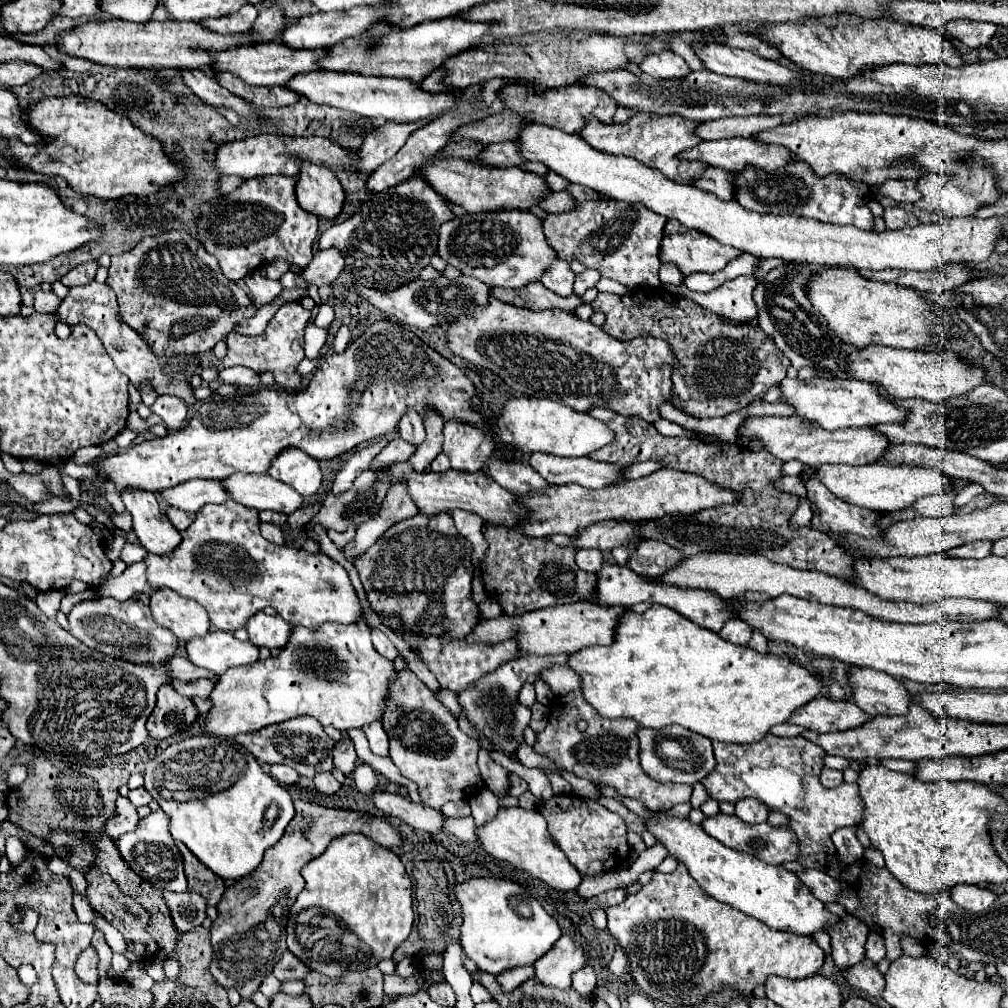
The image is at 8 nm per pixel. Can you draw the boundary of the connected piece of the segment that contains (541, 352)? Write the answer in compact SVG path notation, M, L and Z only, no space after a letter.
M490 298L486 306L474 306L462 318L450 322L446 330L446 344L456 356L498 374L514 392L532 398L554 398L554 402L562 402L578 412L588 412L590 408L600 406L622 416L638 416L646 422L656 422L660 420L658 406L668 402L672 396L670 376L674 354L664 340L646 336L620 342L606 336L604 330L592 322L584 322L564 310L534 312Z

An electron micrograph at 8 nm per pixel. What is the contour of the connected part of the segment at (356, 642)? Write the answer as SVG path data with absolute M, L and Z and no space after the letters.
M326 622L318 628L294 626L288 646L278 656L258 660L250 666L230 668L226 674L220 676L214 692L210 694L214 708L206 718L206 730L216 736L234 738L236 734L256 732L264 726L278 724L288 718L304 714L316 718L322 726L334 726L338 730L362 728L364 724L380 720L384 702L388 698L388 684L394 676L396 668L392 666L392 660L382 658L374 650L370 640L370 628L364 622L354 624Z

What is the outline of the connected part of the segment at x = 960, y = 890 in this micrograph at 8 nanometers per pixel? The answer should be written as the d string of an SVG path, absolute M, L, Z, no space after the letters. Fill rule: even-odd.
M968 884L954 886L950 894L958 906L972 910L972 912L984 912L996 900L996 894L992 890L980 888L980 886L968 886Z

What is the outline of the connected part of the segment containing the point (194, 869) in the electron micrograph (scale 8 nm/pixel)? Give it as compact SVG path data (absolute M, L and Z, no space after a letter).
M178 842L178 850L184 858L184 874L188 880L188 890L200 894L208 906L216 906L226 890L224 882L214 876L184 844Z

